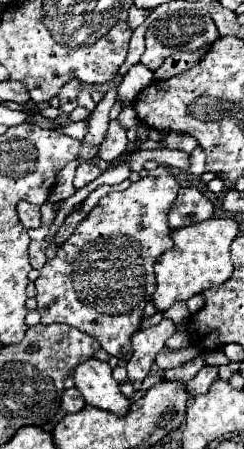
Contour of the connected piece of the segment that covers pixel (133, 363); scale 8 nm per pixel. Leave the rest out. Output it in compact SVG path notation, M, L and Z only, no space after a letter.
M163 319L159 325L153 325L149 329L139 329L137 335L133 335L133 357L127 363L129 381L135 387L135 391L141 389L143 379L149 375L155 355L165 347L165 341L173 335L175 325L171 319Z

